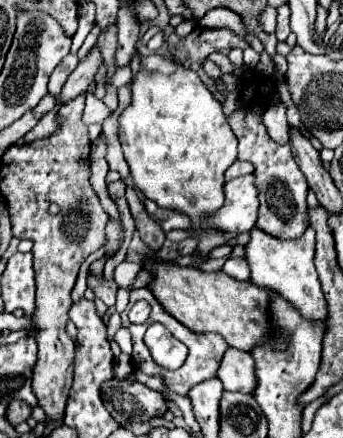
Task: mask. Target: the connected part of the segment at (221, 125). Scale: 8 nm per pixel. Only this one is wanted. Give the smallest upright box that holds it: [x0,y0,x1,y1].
[119,54,237,254]

